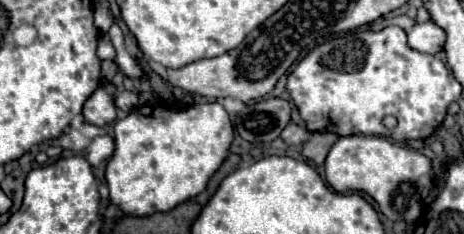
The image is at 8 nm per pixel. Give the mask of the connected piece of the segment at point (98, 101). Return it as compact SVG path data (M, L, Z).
M103 84L99 86L89 100L83 104L83 118L87 124L93 126L105 126L115 120L115 106L113 106L113 96L115 96L115 86L113 84Z

